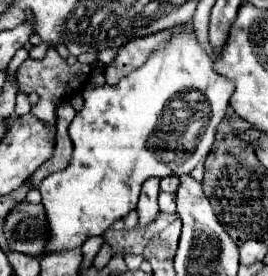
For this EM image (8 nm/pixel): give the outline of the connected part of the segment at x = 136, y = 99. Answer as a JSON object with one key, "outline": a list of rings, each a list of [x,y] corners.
{"outline":[[[187,32],[173,36],[163,50],[151,54],[139,70],[125,76],[119,84],[87,86],[81,92],[85,100],[83,108],[69,126],[73,158],[63,172],[47,176],[39,186],[49,218],[49,250],[45,250],[45,254],[81,248],[87,238],[101,236],[113,222],[135,210],[141,186],[147,178],[191,174],[191,170],[209,154],[231,94],[233,82],[213,70],[213,60],[205,54],[197,38]]]}

